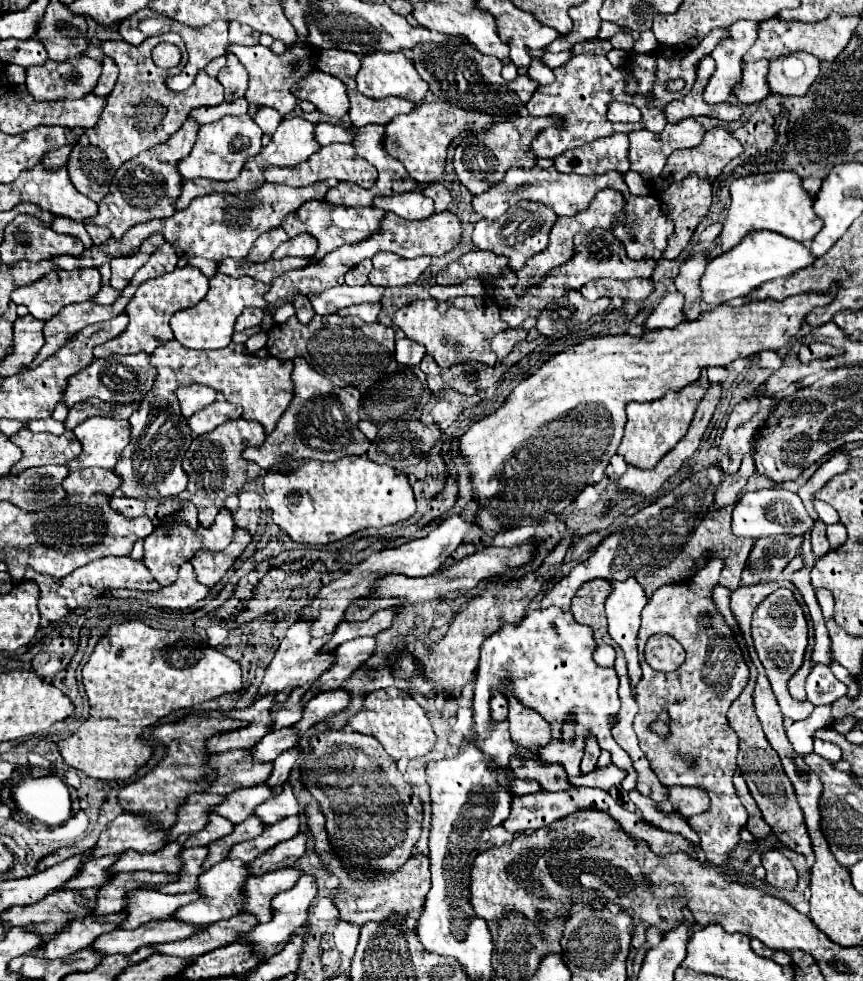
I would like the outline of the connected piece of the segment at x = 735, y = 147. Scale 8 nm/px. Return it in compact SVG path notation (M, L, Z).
M714 126L704 134L704 140L690 150L672 152L664 168L664 180L682 180L688 174L698 174L702 178L716 178L722 168L744 152L738 138L730 134L728 128Z

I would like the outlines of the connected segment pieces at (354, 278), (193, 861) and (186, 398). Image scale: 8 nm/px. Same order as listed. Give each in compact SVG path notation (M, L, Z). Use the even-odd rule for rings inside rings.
M362 260L356 268L352 268L352 272L348 272L348 276L344 276L344 280L348 286L364 286L364 284L368 284L370 270L372 270L372 262Z
M186 848L178 854L178 860L182 862L180 868L180 880L172 884L162 884L156 886L156 890L166 892L166 894L180 894L180 892L190 892L196 888L196 880L202 874L202 862L208 854L208 848Z
M204 384L182 386L176 394L178 394L178 402L182 406L182 414L186 418L190 418L196 410L206 408L206 404L212 404L216 400L216 390L208 388Z

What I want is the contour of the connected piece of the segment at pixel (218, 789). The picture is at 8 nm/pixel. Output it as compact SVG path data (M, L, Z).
M230 750L212 758L212 768L216 768L216 784L204 788L202 794L230 794L242 786L262 784L272 770L272 764L250 762L246 750Z

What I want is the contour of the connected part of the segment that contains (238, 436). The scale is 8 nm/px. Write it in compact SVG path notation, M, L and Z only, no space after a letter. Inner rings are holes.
M230 420L228 424L218 426L216 430L196 436L188 448L188 452L184 454L184 472L188 474L188 488L180 494L184 500L192 500L192 504L198 508L198 520L202 526L210 526L218 514L220 508L224 508L224 500L238 492L244 482L256 478L262 468L256 466L250 460L242 458L242 450L246 446L260 446L264 442L266 434L264 428L260 428L260 424L252 422L252 420Z

